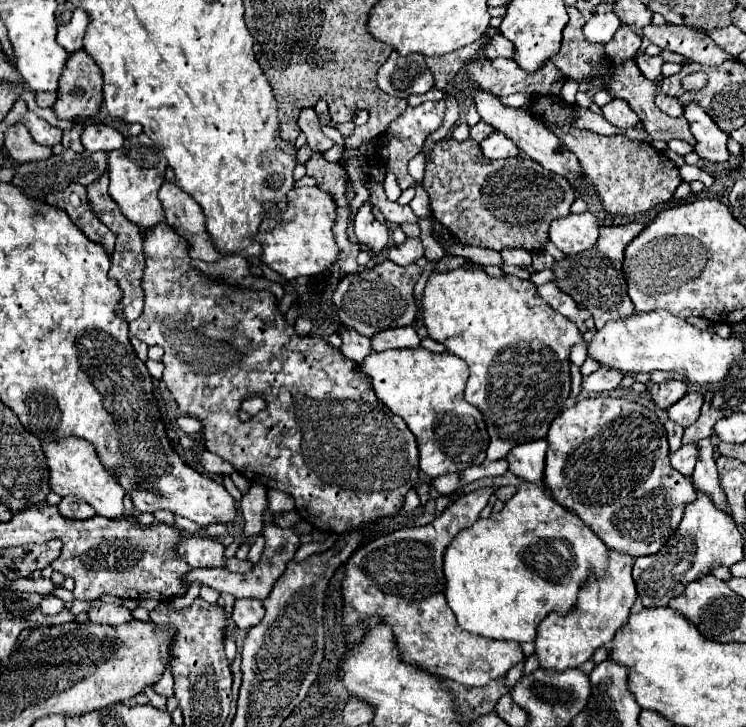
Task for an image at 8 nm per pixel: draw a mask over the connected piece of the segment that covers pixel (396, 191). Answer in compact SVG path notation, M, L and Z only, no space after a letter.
M388 169L388 175L386 175L386 179L384 179L384 191L386 191L386 197L388 197L390 201L398 201L400 193L402 193L402 189L398 187L396 177L392 175L390 169Z

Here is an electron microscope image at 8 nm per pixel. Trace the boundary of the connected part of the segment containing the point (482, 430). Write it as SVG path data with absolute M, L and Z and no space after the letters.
M424 347L370 353L356 371L366 375L376 397L400 415L414 433L420 451L420 469L428 477L460 473L486 459L488 431L480 409L464 401L468 365L452 353L432 353Z

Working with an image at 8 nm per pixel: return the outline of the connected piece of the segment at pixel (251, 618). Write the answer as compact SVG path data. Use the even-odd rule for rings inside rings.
M236 599L232 609L232 619L238 629L252 629L264 617L262 601L258 599Z

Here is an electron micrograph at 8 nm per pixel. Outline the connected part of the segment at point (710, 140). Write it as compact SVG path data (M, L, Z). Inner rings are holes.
M686 105L684 117L690 123L690 131L696 139L694 151L712 163L726 163L730 159L726 141L728 135L718 129L718 125L698 107L698 105Z

